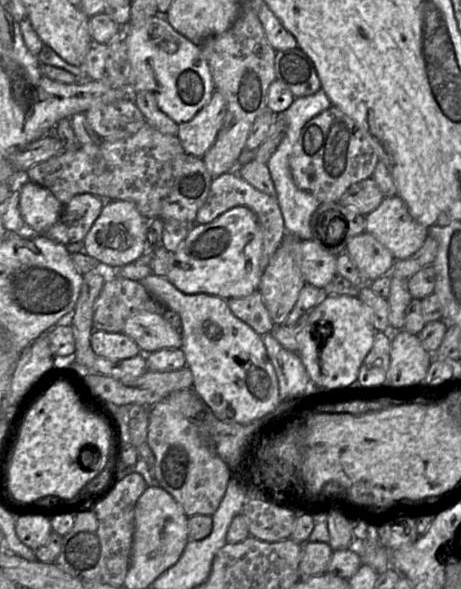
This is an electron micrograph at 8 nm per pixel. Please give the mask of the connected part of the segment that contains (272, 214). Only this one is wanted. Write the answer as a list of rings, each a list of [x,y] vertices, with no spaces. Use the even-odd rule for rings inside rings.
[[[236,171],[227,172],[213,179],[208,197],[198,210],[195,222],[196,224],[208,224],[221,214],[237,206],[245,206],[252,210],[257,216],[263,232],[261,269],[264,271],[287,234],[283,215],[276,197],[272,197],[254,188],[251,184],[242,179]]]

